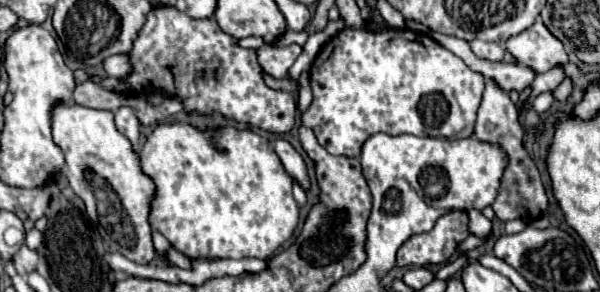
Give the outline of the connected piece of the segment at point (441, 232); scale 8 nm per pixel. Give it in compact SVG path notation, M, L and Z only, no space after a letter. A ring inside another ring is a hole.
M450 211L440 217L432 231L412 235L396 255L398 267L424 267L424 265L442 265L446 263L460 241L468 237L468 213Z

